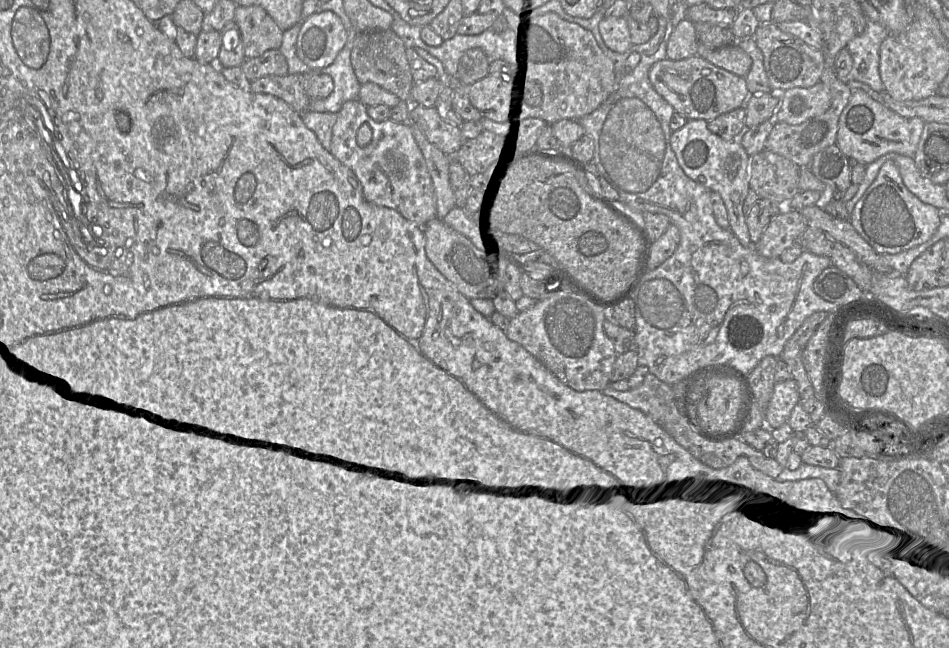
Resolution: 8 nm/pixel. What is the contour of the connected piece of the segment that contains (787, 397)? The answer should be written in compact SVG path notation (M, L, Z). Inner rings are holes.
M794 379L776 382L771 398L764 410L764 425L767 429L775 429L786 422L793 406L800 402L797 385Z

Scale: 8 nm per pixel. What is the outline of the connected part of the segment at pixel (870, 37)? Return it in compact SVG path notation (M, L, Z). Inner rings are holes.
M867 21L864 32L853 38L847 45L853 59L848 81L856 80L878 93L884 92L879 73L880 45L888 35L889 32L884 26Z

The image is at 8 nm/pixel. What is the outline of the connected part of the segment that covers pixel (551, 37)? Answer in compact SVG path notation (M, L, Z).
M561 18L546 19L515 32L514 48L517 57L527 68L531 82L538 83L543 92L540 107L542 119L549 125L561 120L579 120L595 111L612 93L615 67L599 47L592 32Z

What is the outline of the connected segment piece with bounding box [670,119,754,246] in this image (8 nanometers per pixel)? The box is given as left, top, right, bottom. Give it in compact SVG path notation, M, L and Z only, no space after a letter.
M688 120L679 130L672 132L671 147L685 174L713 192L720 194L727 209L730 230L744 246L753 246L746 223L744 202L750 190L750 157L739 139L724 140L712 133L708 121Z

